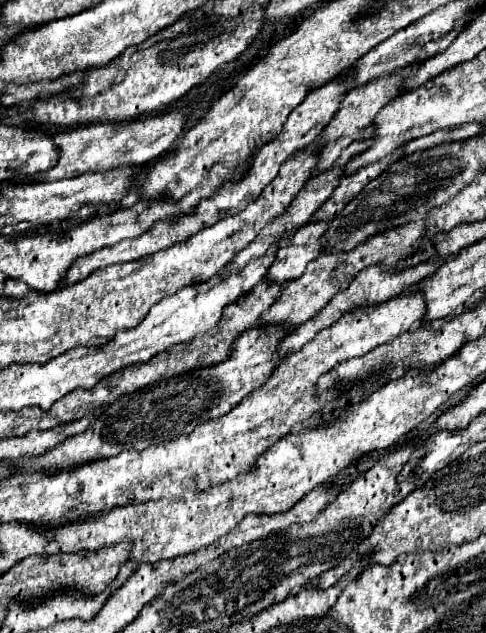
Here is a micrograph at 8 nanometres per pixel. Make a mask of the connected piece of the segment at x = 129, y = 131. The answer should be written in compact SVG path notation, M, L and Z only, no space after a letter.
M172 112L164 116L148 116L138 118L136 122L120 122L120 124L92 124L92 126L80 126L74 130L64 130L52 136L60 158L56 166L52 166L46 172L38 172L36 176L28 178L28 182L56 182L64 178L76 178L80 174L92 174L92 172L104 172L112 170L116 166L124 164L146 164L158 156L162 156L172 142L178 138L178 134L184 128L188 112Z

